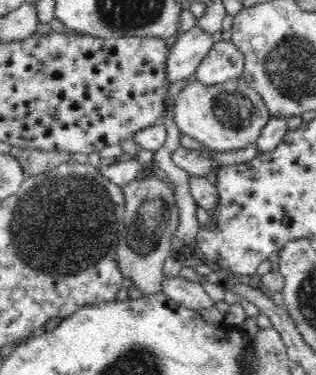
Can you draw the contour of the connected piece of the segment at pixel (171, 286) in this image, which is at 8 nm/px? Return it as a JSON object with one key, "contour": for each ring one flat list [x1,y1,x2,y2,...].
{"contour":[[180,275,166,278,163,281,163,292,173,301,196,312,210,309,216,305,216,301,210,299,202,284,190,281]]}

